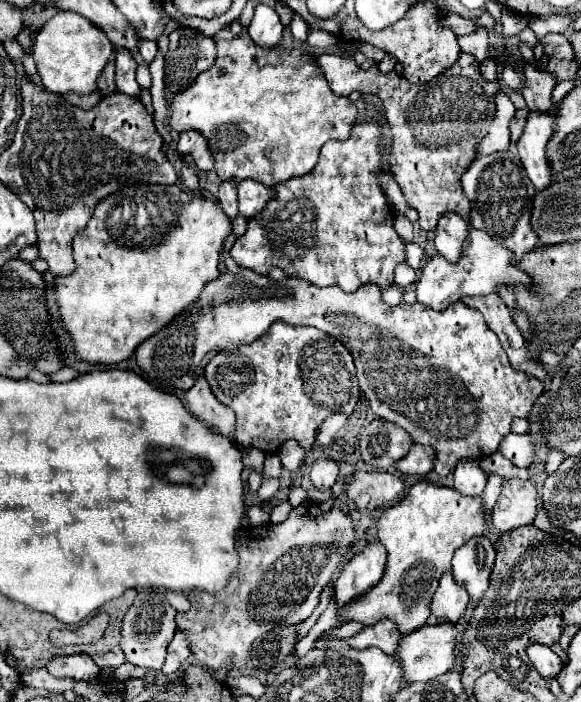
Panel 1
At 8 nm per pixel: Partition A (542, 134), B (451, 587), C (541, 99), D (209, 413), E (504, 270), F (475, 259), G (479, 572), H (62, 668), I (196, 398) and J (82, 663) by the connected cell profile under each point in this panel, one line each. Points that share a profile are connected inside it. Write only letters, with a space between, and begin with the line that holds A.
A
B
C
D I
E F
G
H J

